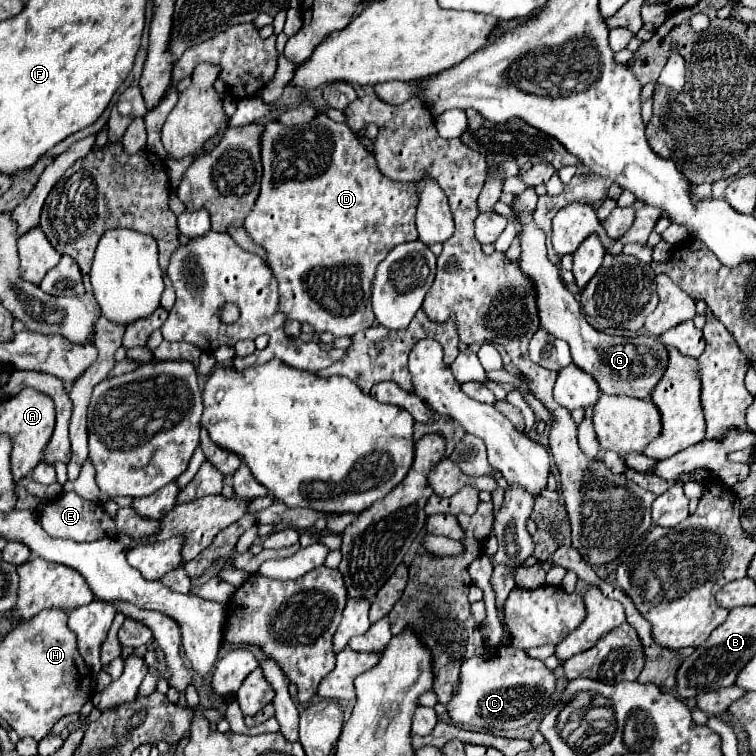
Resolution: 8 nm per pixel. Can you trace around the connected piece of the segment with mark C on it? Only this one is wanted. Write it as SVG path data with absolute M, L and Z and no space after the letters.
M502 644L486 650L484 656L474 656L462 664L460 686L446 708L450 718L462 726L512 730L544 716L544 712L552 708L550 696L554 690L556 678L542 660L530 658L526 652L516 650L510 644Z

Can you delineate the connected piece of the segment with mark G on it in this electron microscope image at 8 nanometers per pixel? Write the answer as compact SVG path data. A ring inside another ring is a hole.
M526 188L516 204L512 206L516 216L520 218L520 232L522 232L522 254L520 254L520 268L534 280L536 292L538 292L538 314L540 314L540 326L548 330L550 334L558 336L560 340L566 340L574 358L574 364L580 366L584 372L596 376L600 382L600 390L610 396L634 396L634 398L648 398L652 394L652 388L660 382L660 376L664 376L664 368L668 368L668 350L658 338L650 336L608 336L604 332L594 330L586 318L580 312L580 304L572 296L570 290L564 288L558 268L548 262L546 258L546 246L544 246L544 232L532 222L532 212L536 206L536 192L534 188Z

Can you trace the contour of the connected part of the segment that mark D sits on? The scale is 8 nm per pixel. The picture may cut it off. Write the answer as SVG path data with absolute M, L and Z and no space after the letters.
M318 114L312 122L308 122L304 126L282 126L280 122L268 122L266 132L262 136L262 164L264 164L262 190L260 190L256 208L244 220L244 230L252 236L252 240L256 240L256 244L264 246L268 252L268 264L270 264L276 280L280 282L280 312L286 314L286 318L290 318L290 320L308 322L314 328L314 332L318 332L318 334L330 332L334 338L352 336L364 328L370 328L374 324L374 312L372 312L372 304L370 304L370 288L372 288L372 278L374 278L376 266L384 260L388 250L392 250L394 246L398 246L402 242L410 242L410 240L418 238L418 230L414 224L418 198L416 198L414 186L410 182L388 180L380 172L380 168L374 160L374 154L368 152L366 146L362 146L358 142L356 134L348 128L348 124L338 124L338 122L330 120L326 114Z

